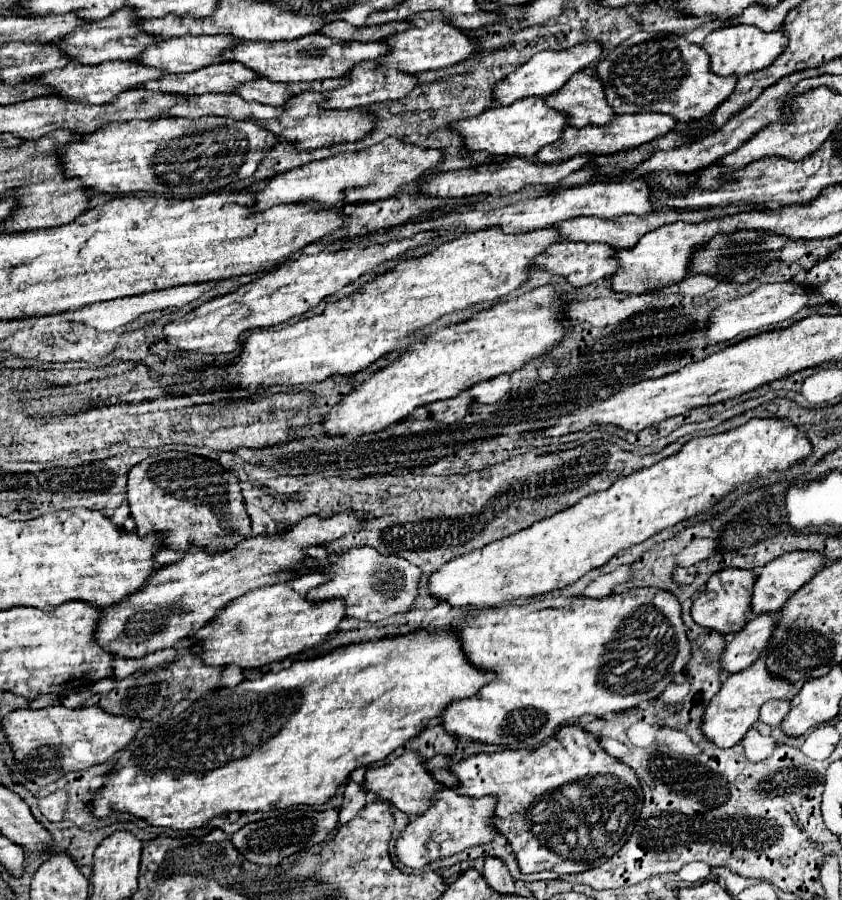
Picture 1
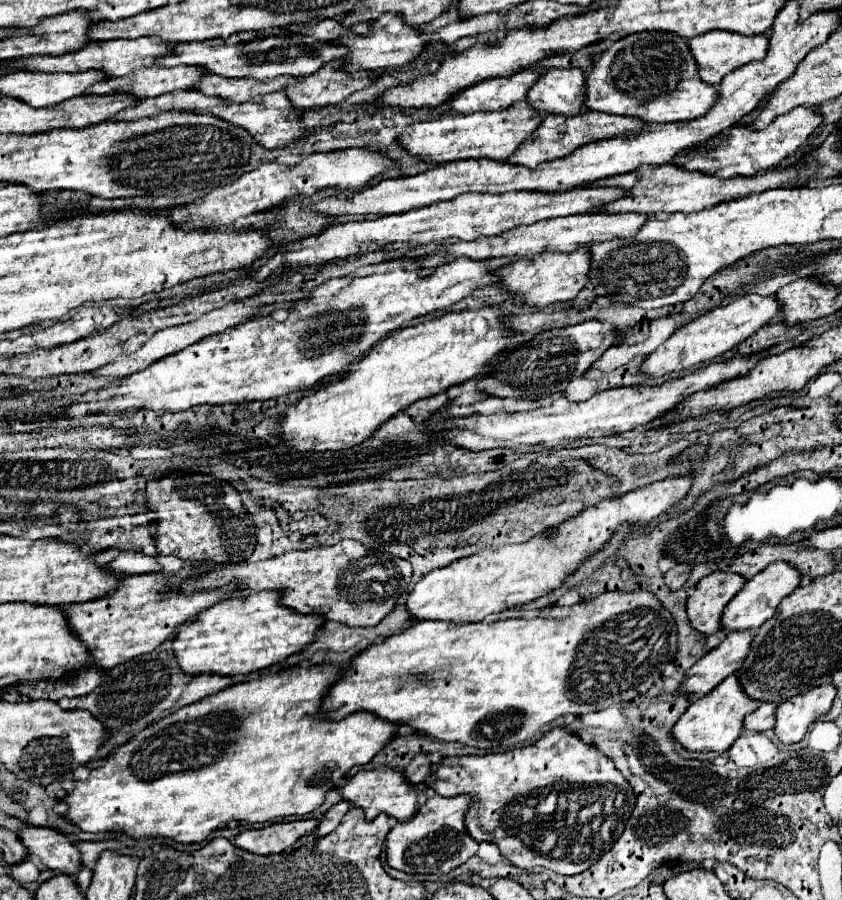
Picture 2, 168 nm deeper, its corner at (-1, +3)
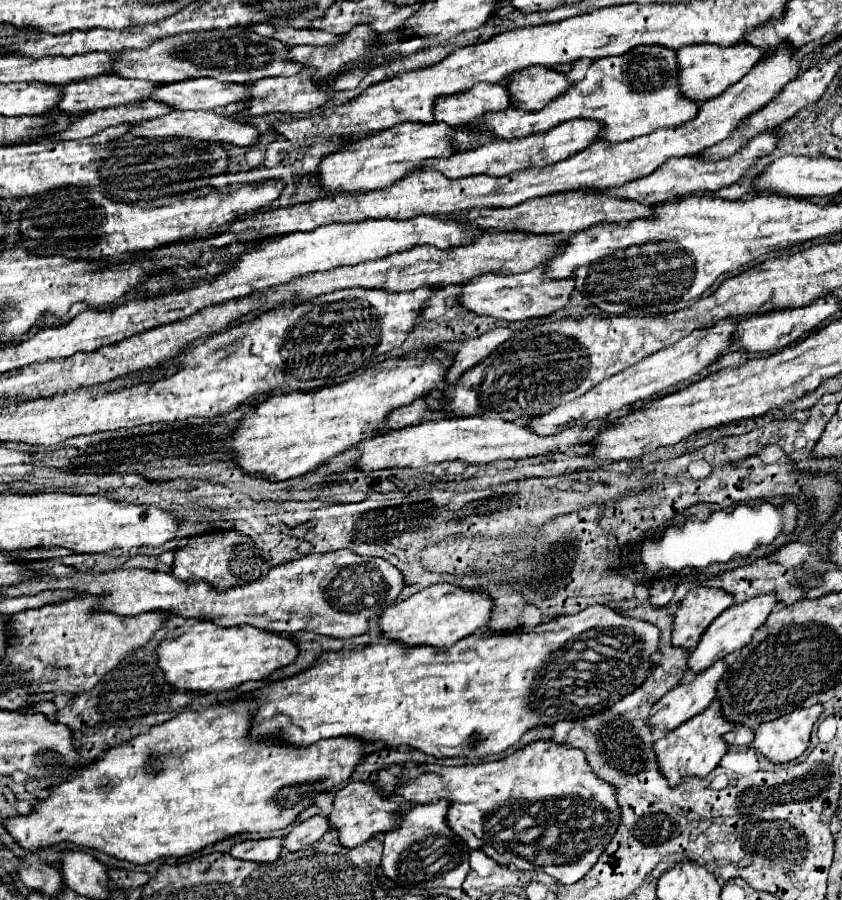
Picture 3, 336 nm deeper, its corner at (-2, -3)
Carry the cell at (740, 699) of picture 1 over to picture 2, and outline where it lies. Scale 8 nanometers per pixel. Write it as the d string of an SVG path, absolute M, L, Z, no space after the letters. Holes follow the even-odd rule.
M733 673L723 683L719 683L711 693L707 693L705 697L697 699L695 703L689 705L689 709L681 715L681 719L673 727L673 737L685 749L691 749L691 751L719 751L719 753L723 753L741 735L745 715L755 711L759 705L761 705L761 701L751 699L739 681L739 675Z

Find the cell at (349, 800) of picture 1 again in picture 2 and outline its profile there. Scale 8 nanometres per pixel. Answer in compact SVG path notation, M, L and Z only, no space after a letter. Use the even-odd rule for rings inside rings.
M345 799L339 801L337 805L333 805L333 807L331 807L323 817L321 817L321 823L319 823L319 827L315 829L315 835L323 837L323 835L335 831L335 827L341 823L343 815L345 815L351 807L353 807L353 803L349 803L349 801L345 801Z

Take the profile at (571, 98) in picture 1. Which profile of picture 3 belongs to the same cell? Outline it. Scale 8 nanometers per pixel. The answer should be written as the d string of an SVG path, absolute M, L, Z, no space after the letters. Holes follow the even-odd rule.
M528 67L504 77L504 87L508 89L510 105L524 111L536 111L548 105L548 101L560 97L570 83L564 73L548 67Z

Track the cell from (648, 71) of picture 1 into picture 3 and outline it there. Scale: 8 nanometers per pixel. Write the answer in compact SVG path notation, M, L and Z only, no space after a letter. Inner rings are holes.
M640 45L618 57L604 57L592 61L582 83L570 85L570 89L552 99L540 111L508 109L500 113L486 113L480 121L466 125L470 131L490 133L496 139L520 139L534 133L544 133L570 119L594 119L602 123L598 131L600 139L606 141L628 141L656 129L678 127L694 119L698 105L680 97L676 89L676 53L668 47L646 47Z

